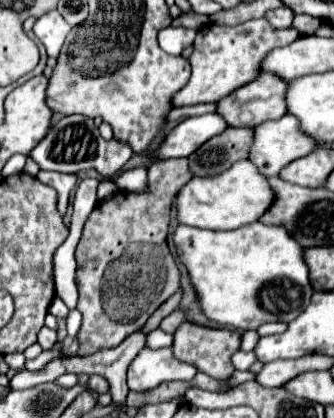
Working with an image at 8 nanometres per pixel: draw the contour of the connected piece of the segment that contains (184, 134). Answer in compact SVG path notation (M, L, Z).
M204 114L204 116L186 118L166 136L162 148L158 150L158 158L166 160L166 158L190 156L206 140L224 132L226 128L228 128L228 124L222 122L222 118L218 118L218 114Z

